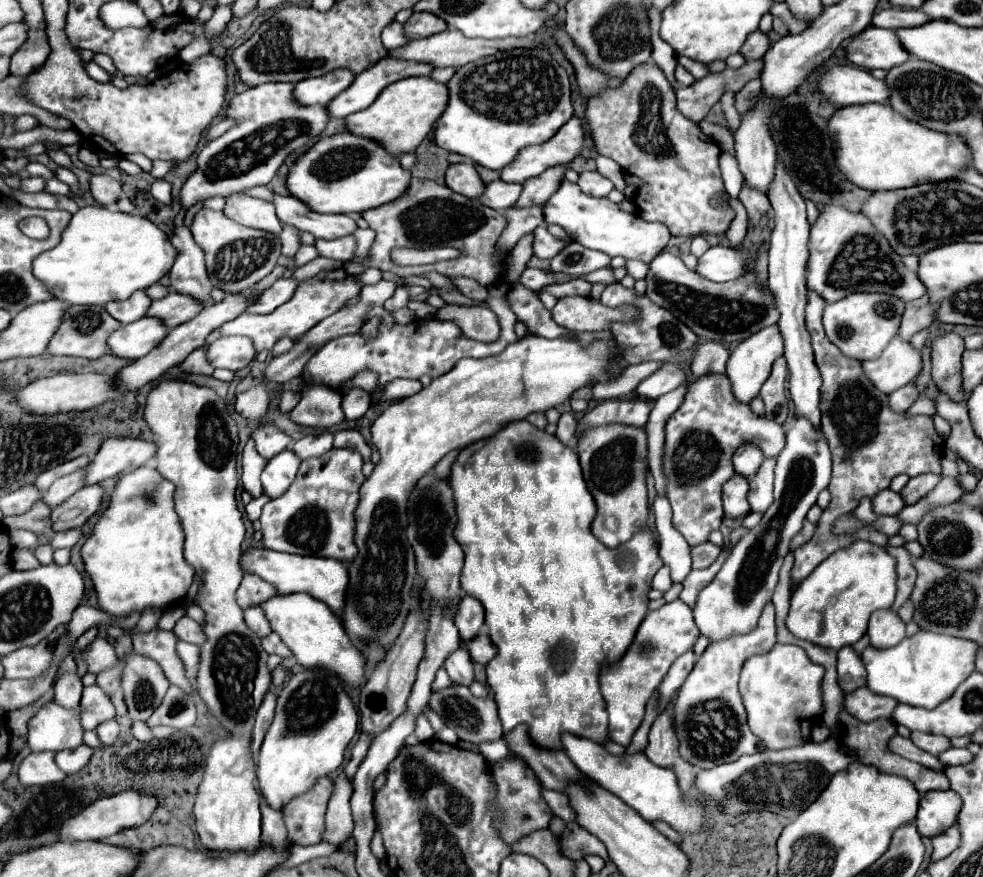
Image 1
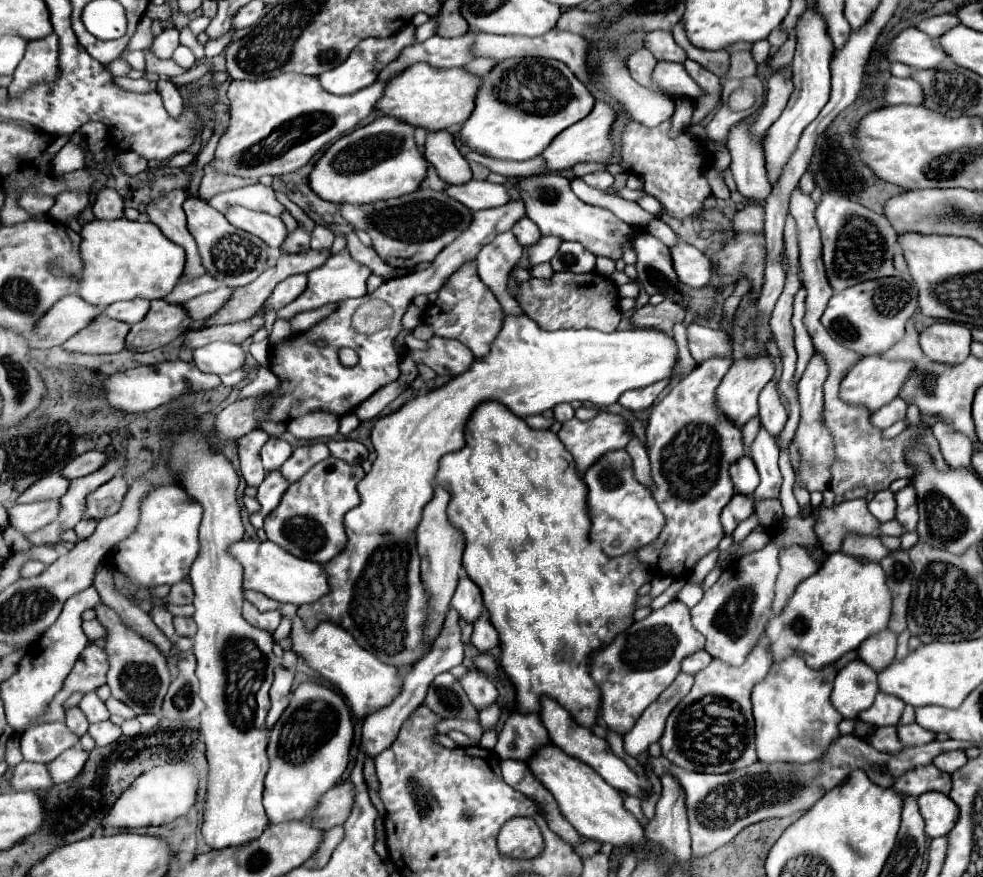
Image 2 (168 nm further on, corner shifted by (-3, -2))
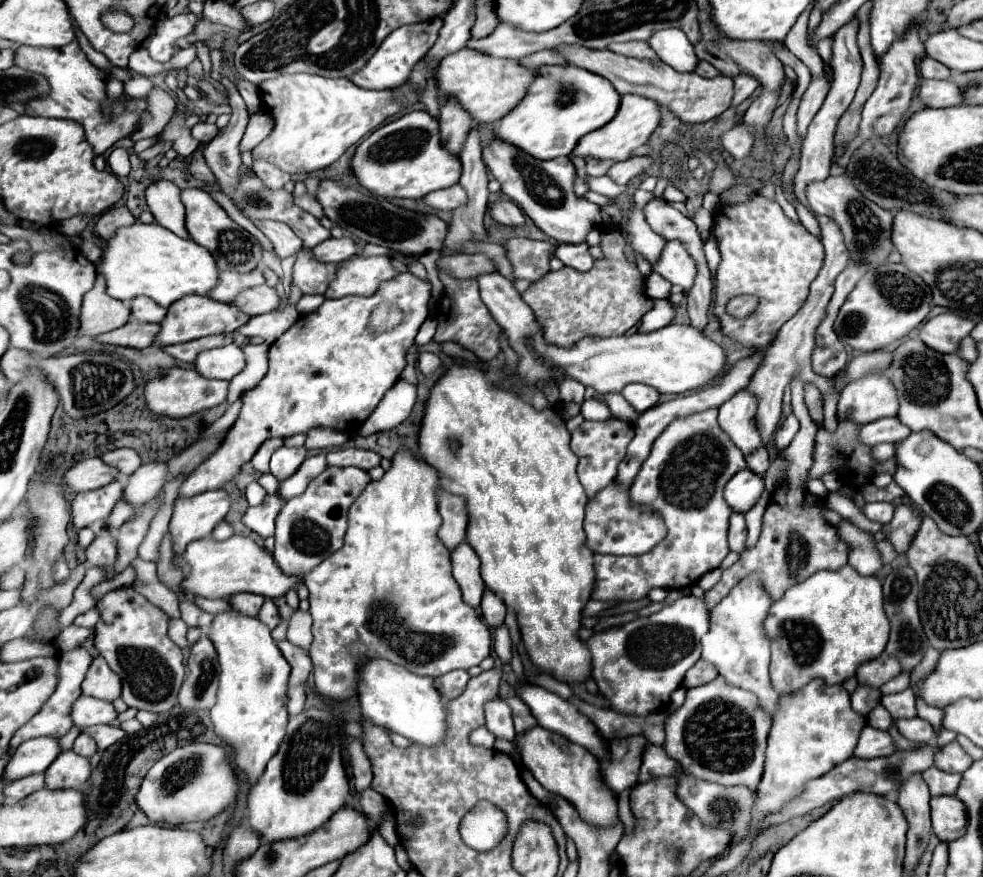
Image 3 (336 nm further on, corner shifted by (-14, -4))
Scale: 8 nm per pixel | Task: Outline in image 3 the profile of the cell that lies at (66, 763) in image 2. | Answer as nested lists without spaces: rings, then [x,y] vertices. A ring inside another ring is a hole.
[[[62,752],[50,768],[46,768],[46,788],[78,788],[90,778],[90,760],[78,756],[76,752]]]

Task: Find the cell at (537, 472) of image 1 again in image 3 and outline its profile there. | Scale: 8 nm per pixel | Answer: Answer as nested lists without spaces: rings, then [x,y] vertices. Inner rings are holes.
[[[450,364],[448,370],[432,386],[430,396],[426,400],[422,426],[420,426],[420,432],[418,432],[418,454],[422,456],[422,460],[426,464],[432,464],[438,470],[438,480],[440,480],[438,484],[440,484],[442,490],[466,498],[466,510],[470,510],[470,530],[466,534],[466,540],[476,550],[476,554],[478,554],[478,558],[482,562],[482,580],[486,582],[486,586],[492,592],[496,592],[504,600],[504,604],[508,608],[514,608],[518,624],[520,624],[522,640],[524,640],[524,646],[526,646],[526,652],[528,652],[530,660],[542,672],[546,672],[546,674],[552,672],[552,676],[558,678],[558,680],[582,682],[590,674],[590,652],[580,642],[578,630],[580,630],[580,620],[582,620],[580,610],[590,600],[590,592],[592,592],[592,586],[594,586],[594,566],[592,566],[592,556],[594,554],[584,546],[582,520],[584,520],[586,494],[584,494],[584,488],[582,488],[582,484],[578,480],[578,474],[576,474],[578,456],[570,448],[570,432],[566,430],[564,420],[558,416],[558,412],[552,406],[548,406],[544,410],[534,410],[534,406],[528,404],[526,400],[522,400],[518,394],[500,390],[484,372],[480,372],[480,370],[472,368],[472,366]],[[450,440],[456,440],[458,448],[452,450]]]

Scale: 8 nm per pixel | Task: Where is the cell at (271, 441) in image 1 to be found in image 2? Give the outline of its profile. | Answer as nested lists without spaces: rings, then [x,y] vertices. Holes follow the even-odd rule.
[[[269,438],[265,442],[265,446],[261,448],[261,460],[267,472],[271,470],[279,470],[283,466],[283,462],[291,456],[291,444],[285,442],[283,438]]]

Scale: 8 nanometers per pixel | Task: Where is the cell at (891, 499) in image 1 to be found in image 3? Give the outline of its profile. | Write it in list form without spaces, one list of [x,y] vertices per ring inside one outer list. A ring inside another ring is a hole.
[[[874,502],[874,504],[866,504],[864,506],[864,516],[868,520],[880,522],[880,524],[888,524],[894,516],[894,506],[888,502]]]

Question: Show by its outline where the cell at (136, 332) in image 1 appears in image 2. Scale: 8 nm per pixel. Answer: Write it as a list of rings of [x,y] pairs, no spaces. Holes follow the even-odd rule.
[[[153,300],[149,314],[131,326],[127,334],[127,350],[147,352],[133,348],[161,348],[191,328],[191,320],[185,310],[177,304],[167,304],[163,300]]]

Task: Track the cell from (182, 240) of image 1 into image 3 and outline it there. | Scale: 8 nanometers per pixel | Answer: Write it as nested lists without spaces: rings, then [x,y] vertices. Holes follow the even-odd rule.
[[[154,180],[146,188],[146,202],[156,222],[180,238],[188,238],[184,226],[184,204],[180,200],[180,188],[168,180]]]

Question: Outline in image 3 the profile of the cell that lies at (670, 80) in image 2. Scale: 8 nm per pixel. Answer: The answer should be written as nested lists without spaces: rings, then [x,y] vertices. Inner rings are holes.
[[[560,46],[558,52],[564,54],[564,58],[570,64],[576,64],[580,68],[586,68],[598,76],[604,76],[610,80],[618,94],[640,94],[656,100],[658,104],[666,106],[670,112],[674,112],[682,122],[694,124],[694,122],[708,122],[720,116],[724,110],[730,108],[732,102],[732,78],[728,76],[714,76],[710,80],[698,76],[696,72],[674,72],[668,64],[662,64],[662,60],[638,60],[628,58],[622,54],[614,54],[610,50],[590,50],[590,48],[576,48],[576,46]]]

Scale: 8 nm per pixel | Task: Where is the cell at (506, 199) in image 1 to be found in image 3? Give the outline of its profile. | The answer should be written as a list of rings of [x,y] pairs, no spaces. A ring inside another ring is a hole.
[[[456,184],[456,186],[450,186],[446,190],[440,190],[440,192],[430,192],[424,198],[424,204],[434,208],[434,210],[454,210],[460,204],[466,204],[466,200],[468,200],[466,192],[462,190],[460,184]]]

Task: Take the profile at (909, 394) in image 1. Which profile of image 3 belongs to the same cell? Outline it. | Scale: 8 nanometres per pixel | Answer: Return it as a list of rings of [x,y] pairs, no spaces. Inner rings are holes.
[[[882,418],[876,422],[870,422],[866,426],[860,426],[858,440],[866,446],[876,446],[882,442],[900,442],[910,434],[910,428],[902,426],[898,418]]]

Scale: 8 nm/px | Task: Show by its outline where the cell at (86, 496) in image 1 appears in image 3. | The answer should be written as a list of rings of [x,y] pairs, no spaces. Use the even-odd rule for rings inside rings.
[[[154,460],[148,464],[142,464],[130,478],[124,488],[124,498],[130,504],[146,504],[166,484],[166,472],[168,464],[164,460]]]

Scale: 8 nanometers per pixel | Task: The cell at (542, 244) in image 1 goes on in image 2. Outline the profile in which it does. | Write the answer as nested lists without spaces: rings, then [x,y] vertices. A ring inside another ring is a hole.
[[[521,218],[515,226],[513,226],[513,234],[517,236],[519,244],[523,244],[525,248],[537,244],[541,240],[541,234],[539,234],[539,228],[535,226],[535,222],[531,222],[529,218]]]

